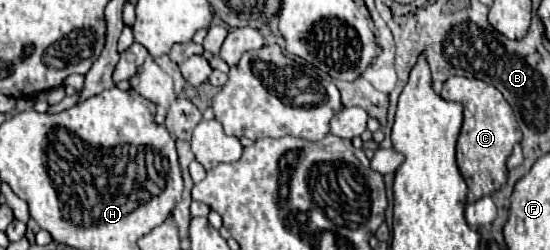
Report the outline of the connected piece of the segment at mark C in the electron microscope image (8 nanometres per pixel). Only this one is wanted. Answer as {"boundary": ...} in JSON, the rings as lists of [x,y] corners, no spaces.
{"boundary":[[[453,76],[443,84],[441,96],[445,100],[463,104],[463,128],[457,140],[457,164],[467,182],[469,196],[467,202],[475,202],[477,198],[489,196],[499,190],[507,182],[507,158],[513,152],[513,146],[521,140],[521,130],[515,122],[515,114],[511,106],[505,102],[503,94],[481,80]]]}

